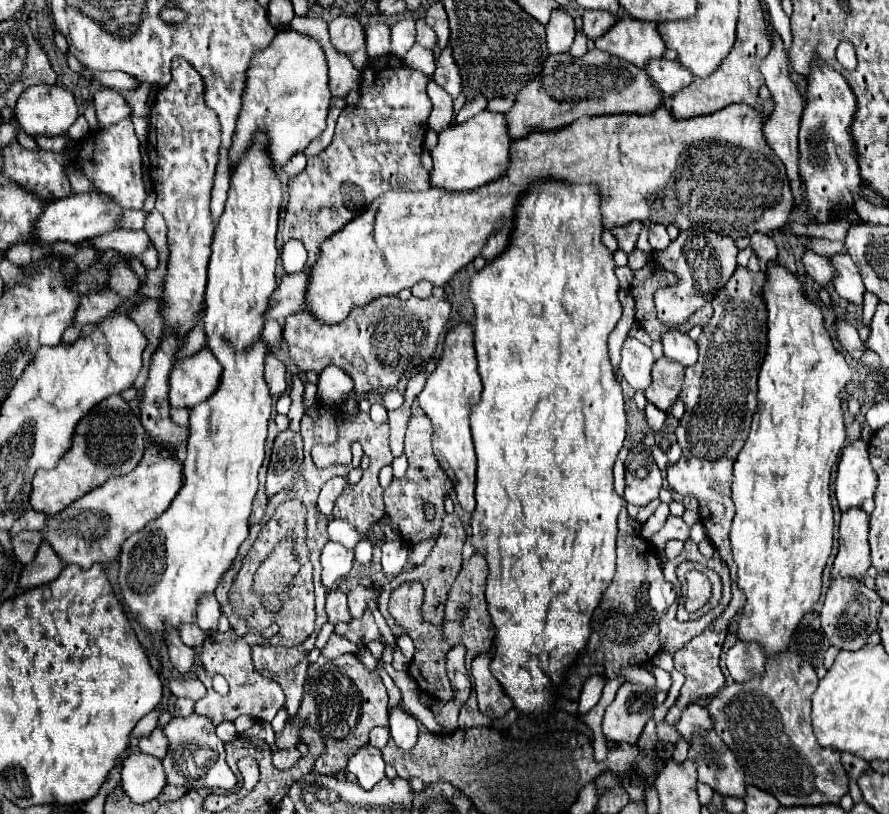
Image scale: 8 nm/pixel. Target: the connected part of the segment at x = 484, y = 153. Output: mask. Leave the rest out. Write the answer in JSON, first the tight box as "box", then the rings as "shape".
{"box":[430,112,510,192],"shape":[[[480,112],[464,124],[450,126],[440,132],[436,148],[430,150],[434,168],[430,170],[430,186],[448,192],[466,192],[480,188],[504,174],[508,166],[510,136],[506,132],[504,114]]]}

